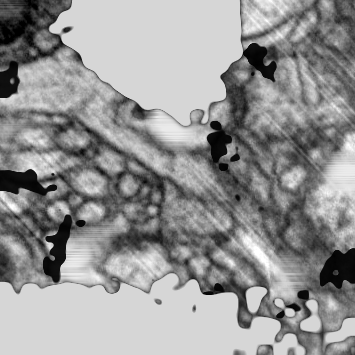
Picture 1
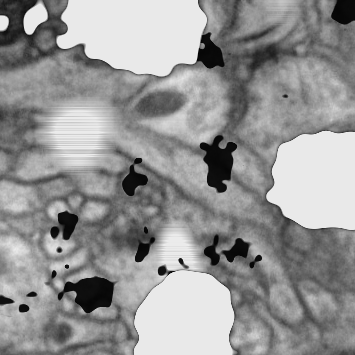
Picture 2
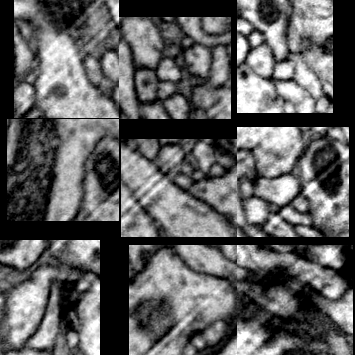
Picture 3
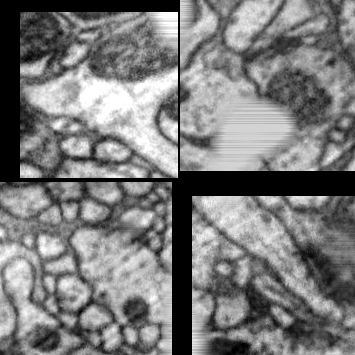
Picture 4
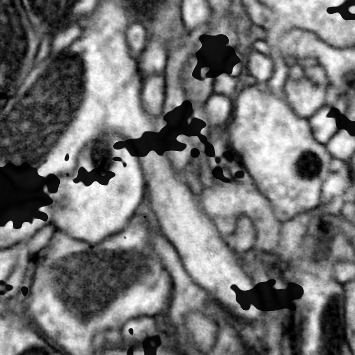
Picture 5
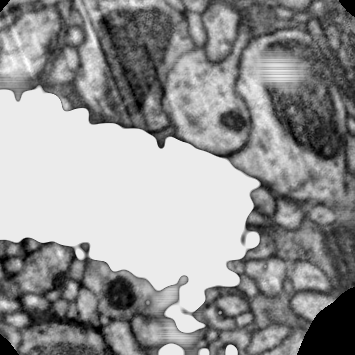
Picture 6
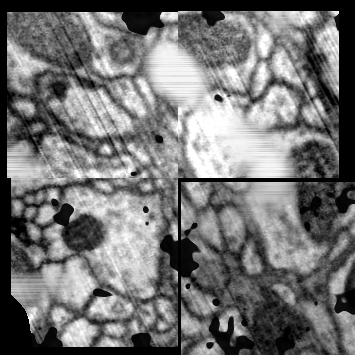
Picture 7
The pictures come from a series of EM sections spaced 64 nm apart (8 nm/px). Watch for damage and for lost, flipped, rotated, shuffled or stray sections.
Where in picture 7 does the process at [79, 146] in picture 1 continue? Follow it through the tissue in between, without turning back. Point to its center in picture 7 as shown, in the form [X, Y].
[232, 224]

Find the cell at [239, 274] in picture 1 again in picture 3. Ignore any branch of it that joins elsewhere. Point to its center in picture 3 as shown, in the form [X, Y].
[308, 232]

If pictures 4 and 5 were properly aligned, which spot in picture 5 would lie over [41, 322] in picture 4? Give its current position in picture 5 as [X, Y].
[338, 74]

